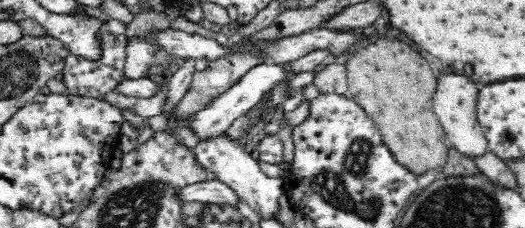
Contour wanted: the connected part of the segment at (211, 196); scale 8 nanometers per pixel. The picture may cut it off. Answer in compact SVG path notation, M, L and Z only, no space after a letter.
M216 177L178 187L173 197L183 204L191 203L191 201L201 201L201 203L230 203L237 205L240 200L237 193L230 186Z

